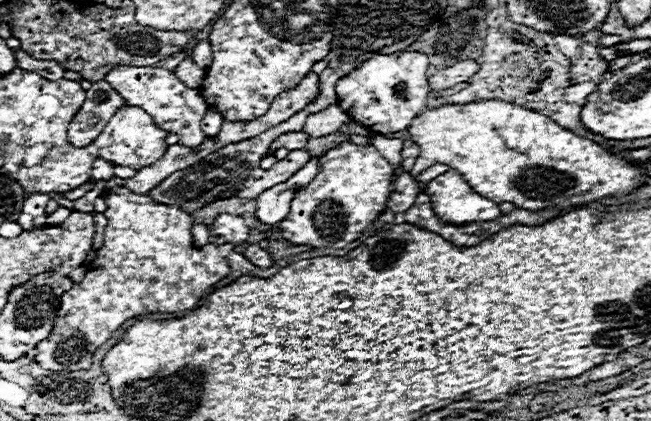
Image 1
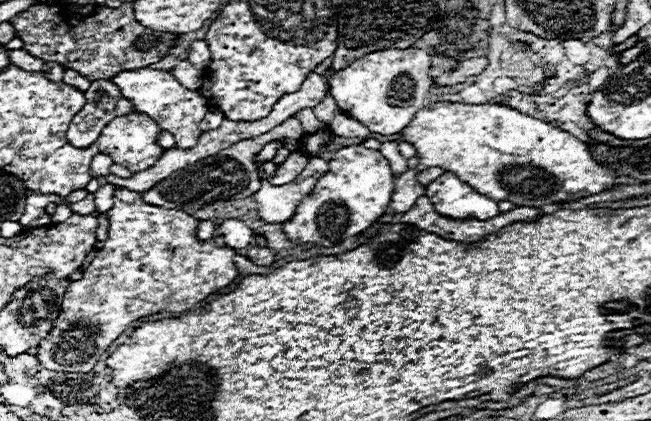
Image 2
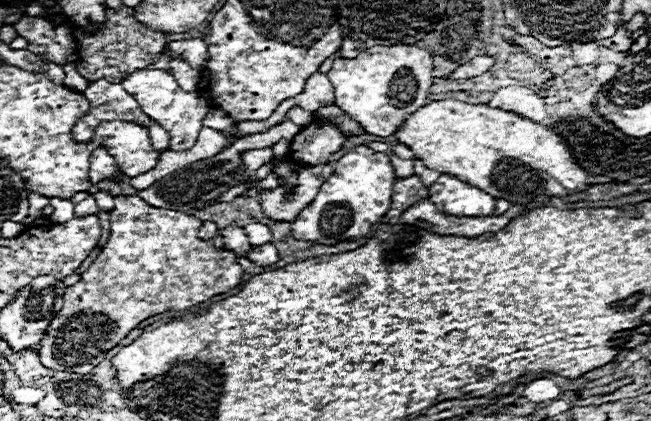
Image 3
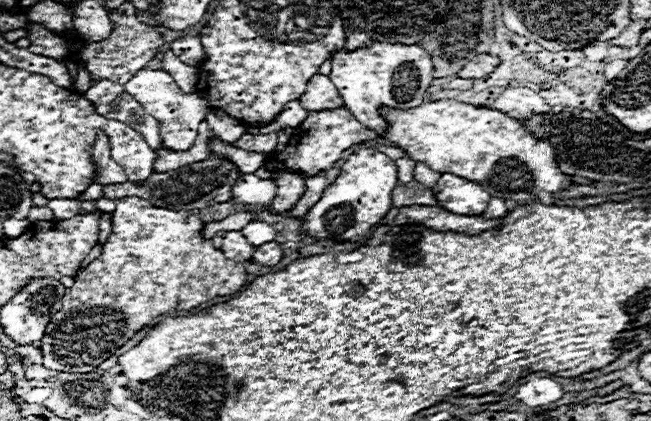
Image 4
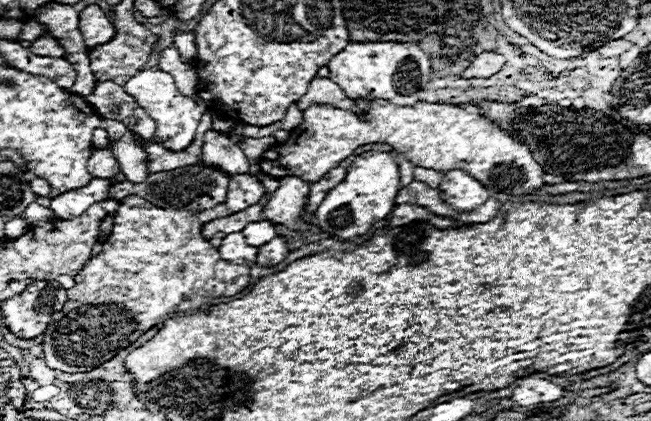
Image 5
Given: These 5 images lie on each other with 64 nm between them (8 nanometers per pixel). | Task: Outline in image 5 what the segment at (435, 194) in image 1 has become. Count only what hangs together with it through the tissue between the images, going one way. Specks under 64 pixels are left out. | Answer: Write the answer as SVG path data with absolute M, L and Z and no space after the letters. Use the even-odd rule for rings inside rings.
M460 170L446 172L442 176L438 192L440 192L440 198L456 212L478 210L490 198L490 192L486 186L482 186L476 178Z

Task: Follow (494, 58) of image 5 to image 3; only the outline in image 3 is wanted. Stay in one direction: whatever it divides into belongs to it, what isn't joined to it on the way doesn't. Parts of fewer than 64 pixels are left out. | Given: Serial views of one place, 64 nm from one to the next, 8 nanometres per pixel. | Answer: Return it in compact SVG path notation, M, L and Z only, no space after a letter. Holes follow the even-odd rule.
M476 56L472 60L468 60L466 64L462 64L460 68L456 68L452 74L446 76L446 80L462 80L462 78L474 78L484 74L490 66L494 64L492 56Z

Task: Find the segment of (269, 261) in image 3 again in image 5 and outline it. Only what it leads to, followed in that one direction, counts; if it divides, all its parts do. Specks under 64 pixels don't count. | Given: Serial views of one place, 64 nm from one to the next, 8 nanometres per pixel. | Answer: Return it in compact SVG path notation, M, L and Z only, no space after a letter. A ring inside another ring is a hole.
M274 238L268 244L258 248L256 254L256 264L258 266L276 266L278 262L282 262L288 256L288 248L286 242L282 238Z

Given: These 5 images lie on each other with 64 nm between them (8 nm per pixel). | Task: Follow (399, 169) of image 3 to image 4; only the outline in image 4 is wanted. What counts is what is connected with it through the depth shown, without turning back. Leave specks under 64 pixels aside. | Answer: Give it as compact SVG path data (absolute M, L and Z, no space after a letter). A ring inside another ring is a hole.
M400 158L396 160L396 166L398 166L398 174L400 174L400 180L412 180L412 174L414 174L414 160L410 158Z

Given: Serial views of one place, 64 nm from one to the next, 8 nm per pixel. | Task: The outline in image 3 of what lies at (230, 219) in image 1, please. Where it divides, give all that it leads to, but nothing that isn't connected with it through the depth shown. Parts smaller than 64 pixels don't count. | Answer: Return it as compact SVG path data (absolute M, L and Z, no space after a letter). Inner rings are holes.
M228 224L226 228L220 228L218 234L224 238L224 248L232 250L236 256L244 256L250 250L250 242L242 226Z

